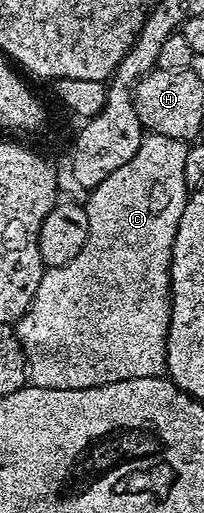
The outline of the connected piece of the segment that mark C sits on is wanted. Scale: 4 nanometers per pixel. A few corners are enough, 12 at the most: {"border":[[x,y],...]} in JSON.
{"border":[[180,138],[85,199],[16,323],[29,385],[166,374]]}

